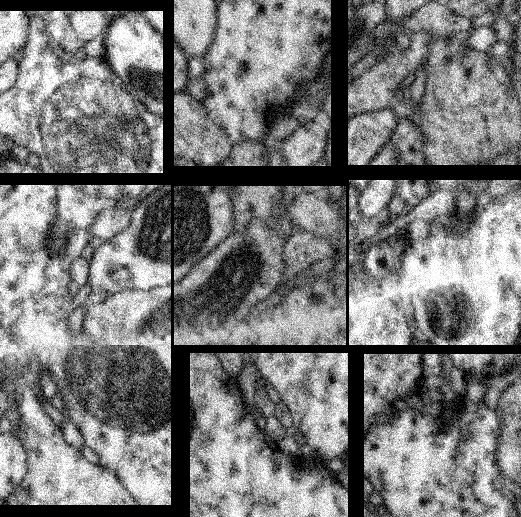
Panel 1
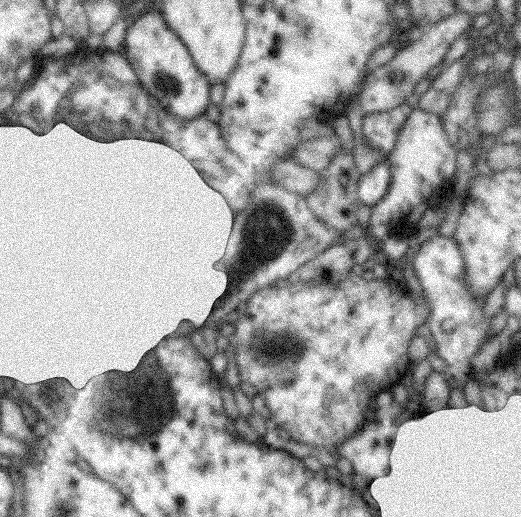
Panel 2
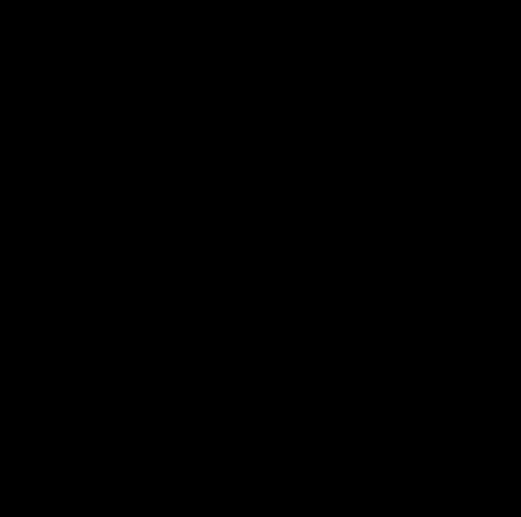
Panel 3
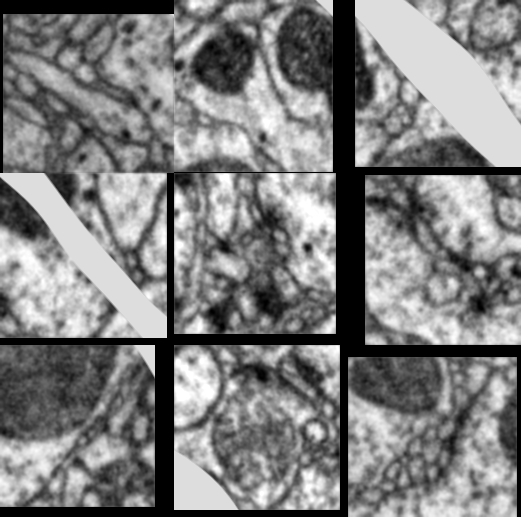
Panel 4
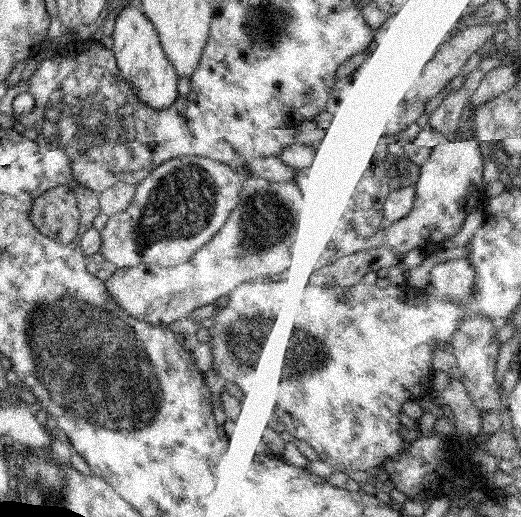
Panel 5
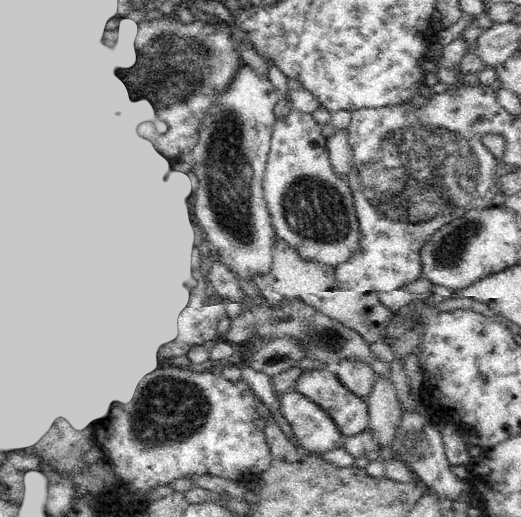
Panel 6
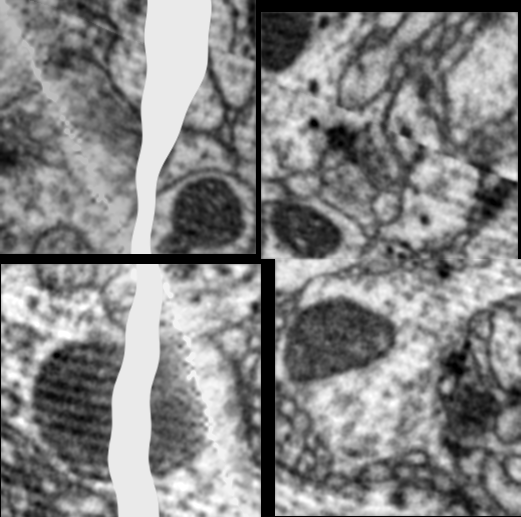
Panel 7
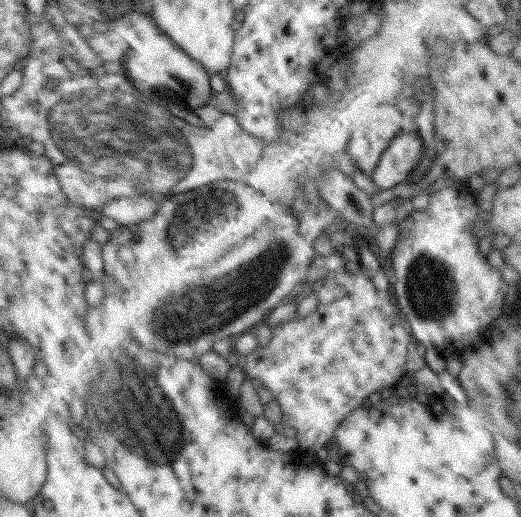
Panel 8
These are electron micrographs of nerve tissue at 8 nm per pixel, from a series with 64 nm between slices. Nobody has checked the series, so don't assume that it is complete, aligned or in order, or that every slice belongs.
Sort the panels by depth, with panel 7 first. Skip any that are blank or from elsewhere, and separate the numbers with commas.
7, 4, 5, 2, 1, 8, 6

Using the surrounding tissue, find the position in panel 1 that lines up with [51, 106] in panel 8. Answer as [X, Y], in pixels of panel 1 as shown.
[42, 108]

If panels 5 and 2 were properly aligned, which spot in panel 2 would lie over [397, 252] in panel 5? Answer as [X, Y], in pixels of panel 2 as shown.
[377, 239]

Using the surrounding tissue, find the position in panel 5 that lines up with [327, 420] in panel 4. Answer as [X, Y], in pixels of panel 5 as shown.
[12, 93]

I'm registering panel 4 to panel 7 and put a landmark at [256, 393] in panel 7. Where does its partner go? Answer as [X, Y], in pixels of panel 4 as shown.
[451, 424]

